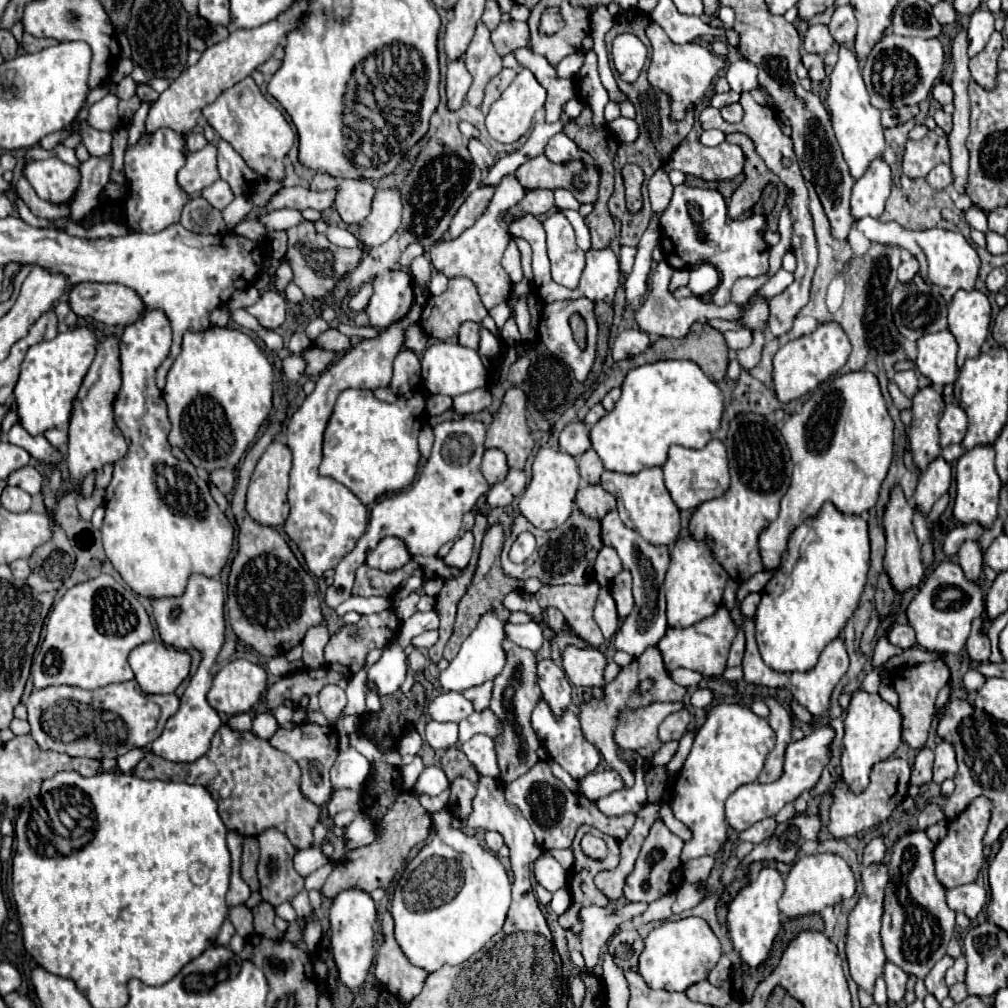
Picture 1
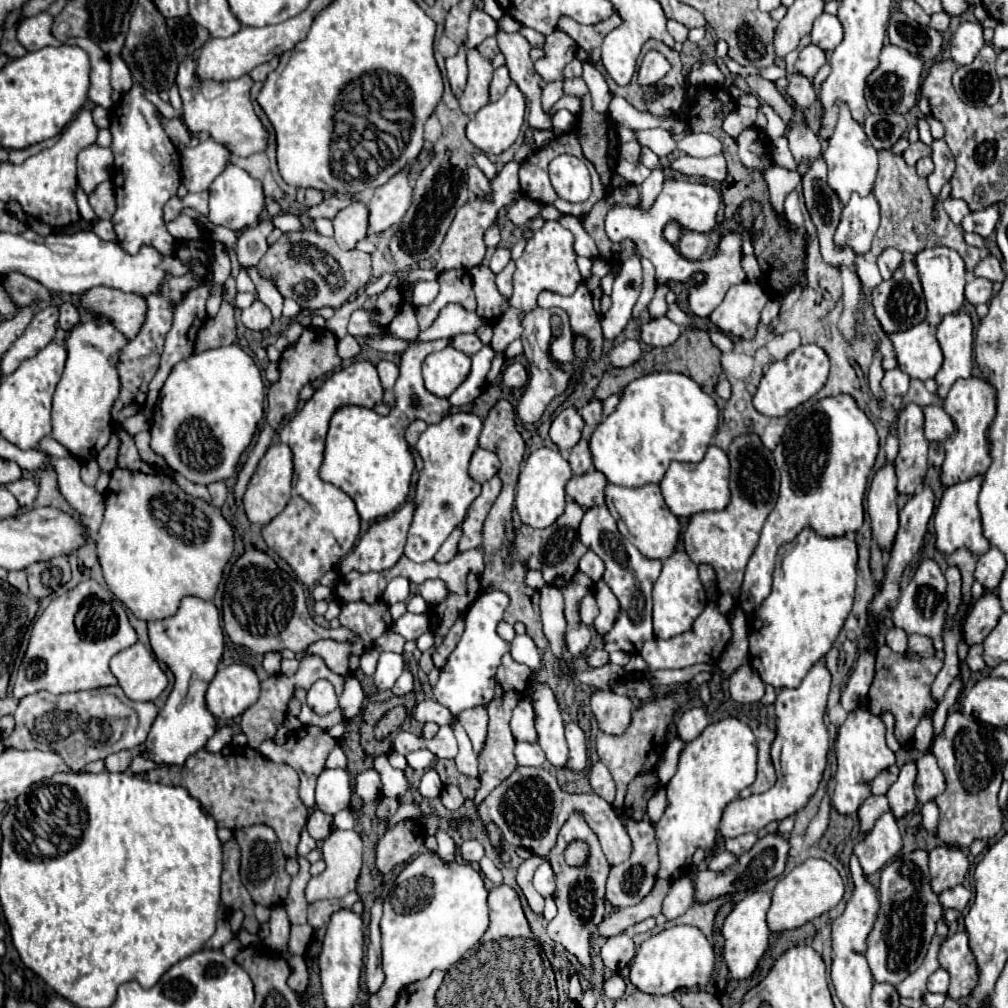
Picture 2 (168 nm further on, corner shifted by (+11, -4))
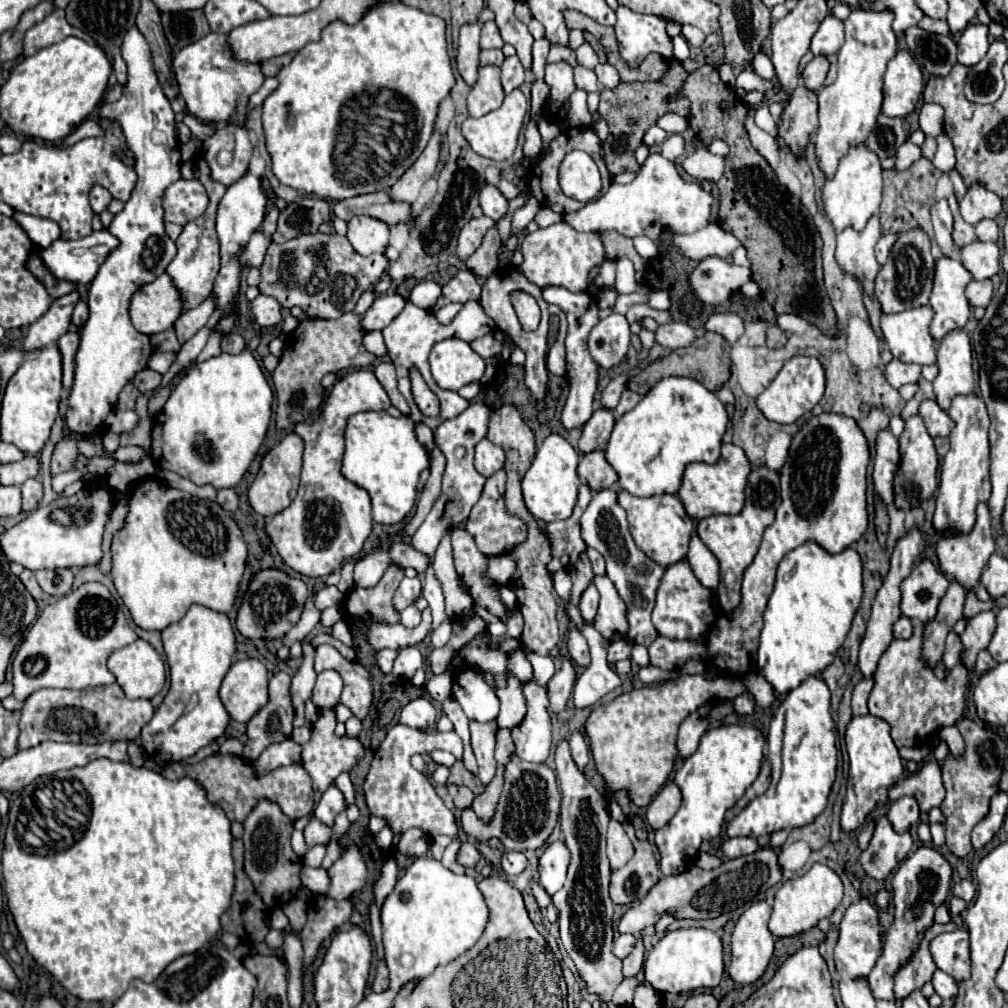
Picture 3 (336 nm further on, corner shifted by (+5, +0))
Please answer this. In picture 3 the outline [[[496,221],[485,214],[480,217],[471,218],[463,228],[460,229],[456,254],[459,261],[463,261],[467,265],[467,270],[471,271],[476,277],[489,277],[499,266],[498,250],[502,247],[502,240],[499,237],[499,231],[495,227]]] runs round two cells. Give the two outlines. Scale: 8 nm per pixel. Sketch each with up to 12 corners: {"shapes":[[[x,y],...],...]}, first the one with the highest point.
{"shapes":[[[482,214],[460,229],[456,247],[459,261],[481,245],[496,221]],[[495,226],[464,262],[476,277],[489,277],[500,268],[503,243]]]}

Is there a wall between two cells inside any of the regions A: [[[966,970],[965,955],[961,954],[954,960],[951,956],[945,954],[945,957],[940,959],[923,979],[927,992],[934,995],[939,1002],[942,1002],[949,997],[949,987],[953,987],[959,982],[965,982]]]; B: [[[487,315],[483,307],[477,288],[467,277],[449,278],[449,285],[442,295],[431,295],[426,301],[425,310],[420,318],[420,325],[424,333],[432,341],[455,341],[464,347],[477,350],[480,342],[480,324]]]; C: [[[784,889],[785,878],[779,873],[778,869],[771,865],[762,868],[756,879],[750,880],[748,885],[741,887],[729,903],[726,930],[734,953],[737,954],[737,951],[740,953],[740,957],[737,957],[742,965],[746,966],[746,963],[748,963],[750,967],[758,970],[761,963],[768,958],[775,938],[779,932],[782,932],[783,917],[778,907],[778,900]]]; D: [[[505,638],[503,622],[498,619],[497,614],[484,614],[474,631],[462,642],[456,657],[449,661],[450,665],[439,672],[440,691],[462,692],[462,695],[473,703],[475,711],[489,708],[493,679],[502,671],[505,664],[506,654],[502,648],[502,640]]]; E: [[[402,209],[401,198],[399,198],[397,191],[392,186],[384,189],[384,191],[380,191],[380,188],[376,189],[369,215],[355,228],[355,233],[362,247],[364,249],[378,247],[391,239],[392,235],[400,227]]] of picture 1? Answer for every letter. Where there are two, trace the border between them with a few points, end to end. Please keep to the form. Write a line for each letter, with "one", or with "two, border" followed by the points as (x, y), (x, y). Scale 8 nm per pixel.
A: two, border (954, 960), (944, 974), (944, 980), (949, 986)
B: two, border (479, 325), (473, 320), (465, 320), (457, 328), (455, 337)
C: one
D: two, border (492, 680), (489, 679), (467, 687), (462, 692)
E: one

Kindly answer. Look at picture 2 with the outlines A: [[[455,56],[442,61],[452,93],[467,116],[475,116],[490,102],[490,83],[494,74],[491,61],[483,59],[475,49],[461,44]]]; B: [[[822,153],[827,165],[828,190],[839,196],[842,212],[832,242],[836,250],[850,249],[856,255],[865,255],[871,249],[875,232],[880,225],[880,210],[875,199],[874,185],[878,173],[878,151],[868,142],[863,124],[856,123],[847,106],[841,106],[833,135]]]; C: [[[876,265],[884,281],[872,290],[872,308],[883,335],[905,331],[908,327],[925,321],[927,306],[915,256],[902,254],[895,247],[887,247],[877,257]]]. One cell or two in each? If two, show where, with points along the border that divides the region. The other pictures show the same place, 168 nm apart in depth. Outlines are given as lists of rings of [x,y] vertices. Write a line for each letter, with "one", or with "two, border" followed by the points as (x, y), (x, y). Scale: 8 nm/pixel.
A: two, border (468, 49), (465, 56), (467, 65), (466, 84), (458, 98)
B: two, border (873, 192), (871, 191), (864, 196), (853, 193), (842, 206)
C: two, border (902, 254), (899, 264), (891, 272), (890, 276), (884, 280)

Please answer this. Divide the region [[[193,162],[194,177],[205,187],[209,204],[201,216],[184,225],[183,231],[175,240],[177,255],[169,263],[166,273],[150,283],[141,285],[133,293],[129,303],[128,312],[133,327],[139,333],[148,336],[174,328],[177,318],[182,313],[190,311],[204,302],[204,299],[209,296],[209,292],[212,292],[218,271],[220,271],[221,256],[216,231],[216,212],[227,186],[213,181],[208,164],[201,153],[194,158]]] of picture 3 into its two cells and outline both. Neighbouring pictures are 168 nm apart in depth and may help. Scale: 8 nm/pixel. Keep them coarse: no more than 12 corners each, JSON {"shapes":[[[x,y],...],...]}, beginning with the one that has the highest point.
{"shapes":[[[201,153],[194,177],[209,204],[184,225],[166,274],[182,313],[204,302],[220,271],[218,203],[227,186],[213,181]],[[163,273],[133,293],[128,312],[139,333],[174,328],[179,290]]]}

